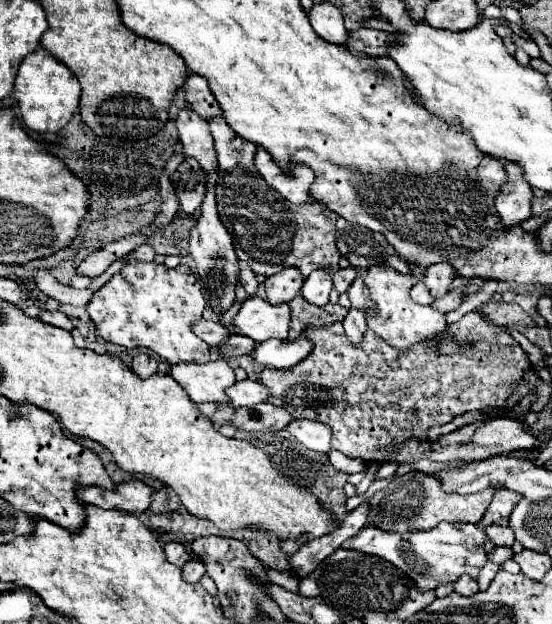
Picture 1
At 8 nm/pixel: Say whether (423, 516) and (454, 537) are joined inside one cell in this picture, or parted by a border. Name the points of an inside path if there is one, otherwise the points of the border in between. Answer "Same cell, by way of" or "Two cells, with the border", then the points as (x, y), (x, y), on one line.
Two cells, with the border (368, 525), (380, 528), (381, 531), (406, 533), (414, 530), (429, 530), (440, 522), (449, 522), (457, 526), (466, 525), (467, 523), (477, 524)

